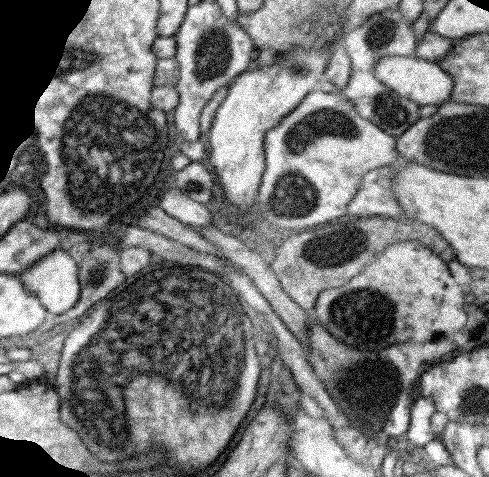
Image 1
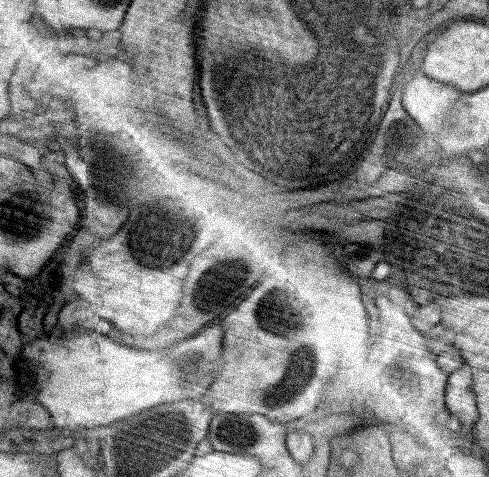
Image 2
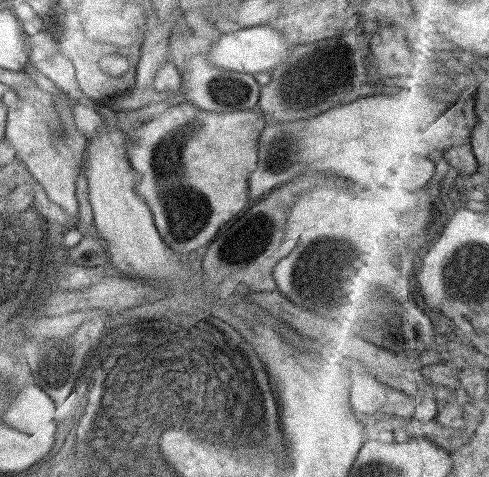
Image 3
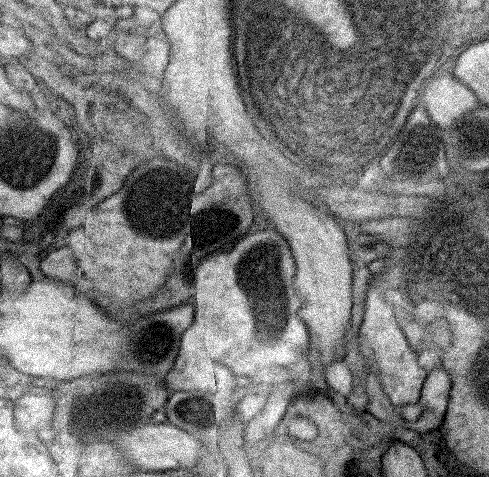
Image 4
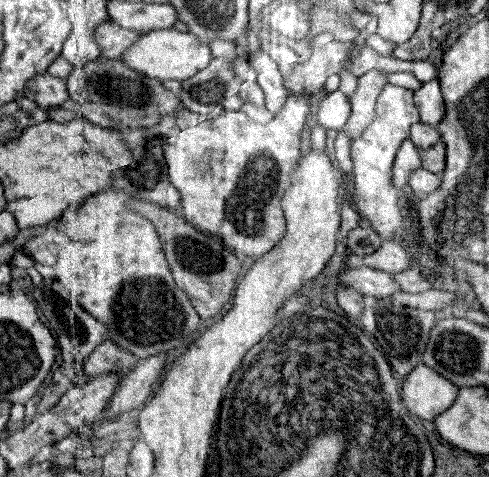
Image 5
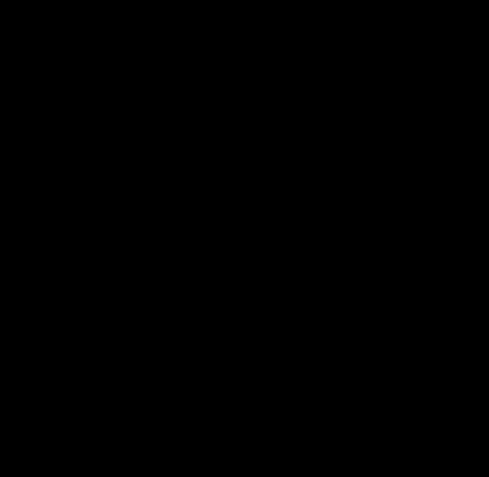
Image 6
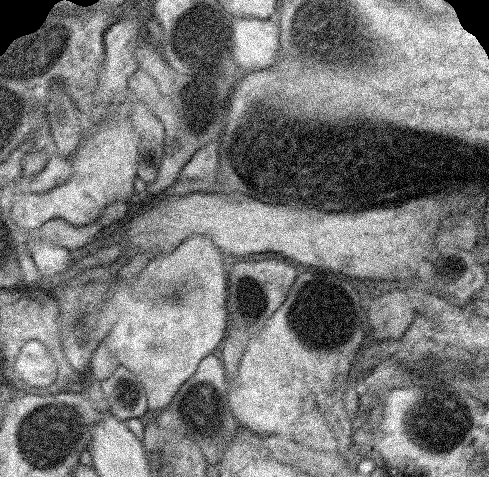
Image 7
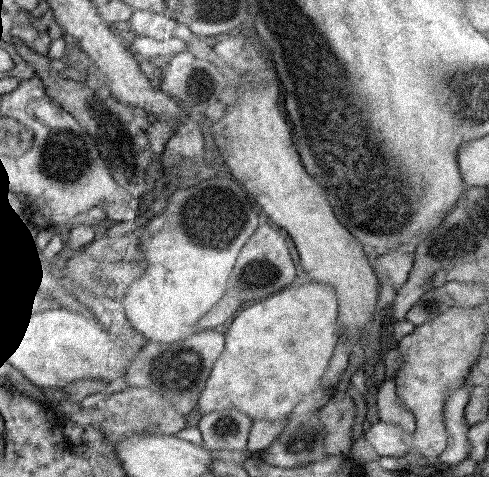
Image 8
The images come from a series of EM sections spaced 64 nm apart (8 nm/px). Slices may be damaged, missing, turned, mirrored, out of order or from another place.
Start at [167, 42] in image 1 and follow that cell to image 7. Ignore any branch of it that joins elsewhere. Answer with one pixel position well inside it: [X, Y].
[34, 163]

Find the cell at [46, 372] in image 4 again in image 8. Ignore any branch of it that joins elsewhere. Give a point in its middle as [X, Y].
[52, 347]

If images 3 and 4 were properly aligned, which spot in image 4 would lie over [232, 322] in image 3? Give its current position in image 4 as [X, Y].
[261, 140]

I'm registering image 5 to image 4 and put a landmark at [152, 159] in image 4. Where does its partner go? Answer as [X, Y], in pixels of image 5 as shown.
[135, 354]

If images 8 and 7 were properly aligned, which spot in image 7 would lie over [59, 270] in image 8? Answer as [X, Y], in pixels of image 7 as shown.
[341, 475]

